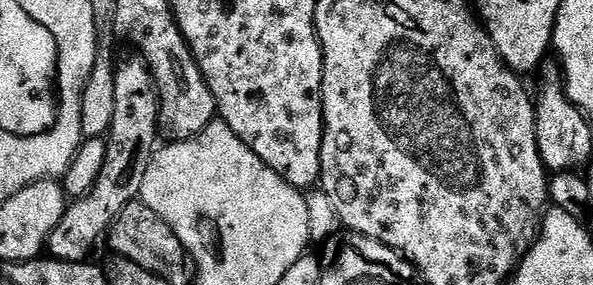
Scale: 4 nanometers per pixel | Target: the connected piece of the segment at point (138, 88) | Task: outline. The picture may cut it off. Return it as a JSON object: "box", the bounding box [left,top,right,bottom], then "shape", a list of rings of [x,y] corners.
{"box":[45,56,160,265],"shape":[[[142,56],[127,57],[118,62],[115,67],[116,87],[114,88],[114,112],[111,129],[108,130],[105,140],[105,167],[101,167],[101,175],[97,177],[93,191],[85,197],[72,200],[68,204],[65,215],[61,215],[61,223],[53,227],[51,238],[47,240],[45,249],[56,261],[68,261],[74,265],[86,262],[87,257],[95,249],[99,240],[108,236],[111,224],[119,218],[121,211],[130,201],[136,200],[141,191],[141,183],[145,183],[145,171],[149,171],[149,163],[157,152],[155,140],[160,140],[159,131],[159,89],[155,86],[155,75],[150,65]]]}

